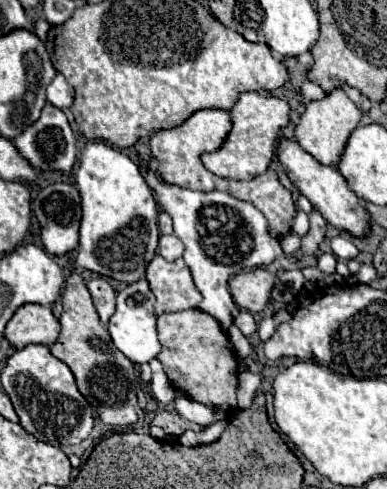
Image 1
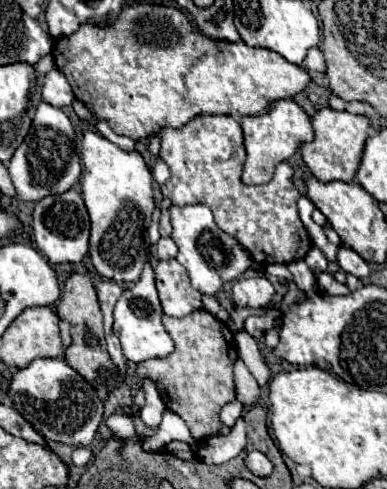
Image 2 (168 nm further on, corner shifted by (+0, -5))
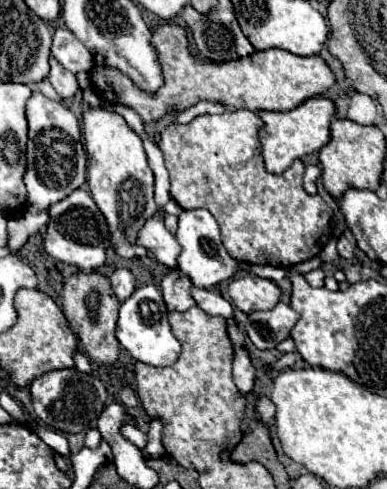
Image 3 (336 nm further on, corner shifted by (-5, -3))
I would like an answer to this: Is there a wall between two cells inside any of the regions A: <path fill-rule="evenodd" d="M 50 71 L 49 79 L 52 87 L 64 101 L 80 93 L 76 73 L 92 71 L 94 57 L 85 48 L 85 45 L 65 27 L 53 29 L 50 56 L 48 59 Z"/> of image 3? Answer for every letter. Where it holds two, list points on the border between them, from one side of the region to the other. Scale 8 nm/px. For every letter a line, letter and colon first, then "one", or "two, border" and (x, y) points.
A: two, border (50, 56), (54, 56), (75, 74)

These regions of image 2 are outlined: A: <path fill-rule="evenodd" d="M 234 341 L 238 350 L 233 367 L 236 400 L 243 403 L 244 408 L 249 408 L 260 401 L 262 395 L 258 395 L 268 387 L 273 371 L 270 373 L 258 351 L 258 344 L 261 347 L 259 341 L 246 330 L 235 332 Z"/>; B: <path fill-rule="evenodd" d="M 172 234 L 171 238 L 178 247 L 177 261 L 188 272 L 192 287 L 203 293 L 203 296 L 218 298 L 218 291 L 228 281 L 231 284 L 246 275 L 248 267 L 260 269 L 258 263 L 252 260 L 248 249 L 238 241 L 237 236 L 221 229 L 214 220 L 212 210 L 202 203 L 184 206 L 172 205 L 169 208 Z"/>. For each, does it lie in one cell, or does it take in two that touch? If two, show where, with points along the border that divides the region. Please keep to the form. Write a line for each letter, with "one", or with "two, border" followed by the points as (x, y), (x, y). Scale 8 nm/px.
A: two, border (238, 358), (244, 363), (263, 389)
B: one

